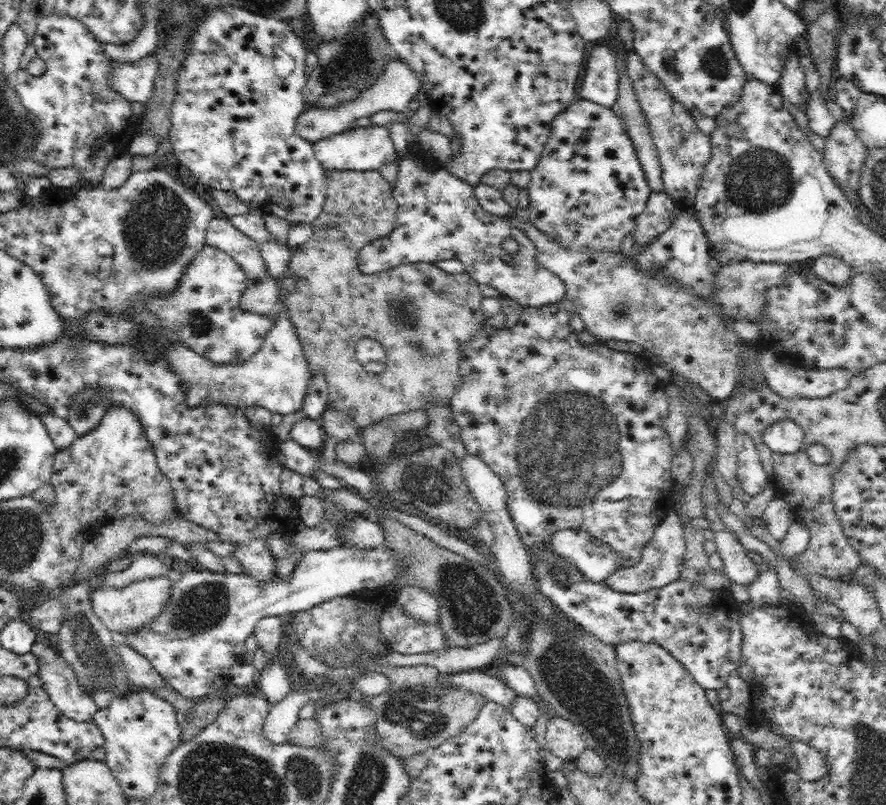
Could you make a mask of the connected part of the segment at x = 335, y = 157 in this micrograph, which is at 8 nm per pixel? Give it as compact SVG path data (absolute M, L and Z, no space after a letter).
M354 126L341 134L332 135L314 143L313 150L316 159L325 170L379 170L384 164L398 161L400 158L400 154L395 150L395 145L386 126Z

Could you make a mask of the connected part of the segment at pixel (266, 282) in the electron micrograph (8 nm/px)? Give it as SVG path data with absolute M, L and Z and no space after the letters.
M267 276L264 280L250 285L244 290L240 298L240 307L250 312L274 317L280 305L278 299L275 298L276 292L276 280Z

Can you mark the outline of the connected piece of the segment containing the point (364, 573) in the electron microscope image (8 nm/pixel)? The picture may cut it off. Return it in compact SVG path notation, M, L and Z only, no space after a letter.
M340 546L330 550L309 550L297 556L298 561L290 578L277 575L268 582L258 582L246 573L215 573L211 570L189 570L174 578L172 594L166 610L154 618L152 624L140 628L140 632L128 634L121 639L138 654L152 663L161 678L177 693L186 698L202 700L215 697L231 683L230 669L245 661L245 641L255 632L257 623L267 616L299 613L332 598L358 593L363 589L384 587L405 573L405 564L395 560L387 546L380 548L355 548Z

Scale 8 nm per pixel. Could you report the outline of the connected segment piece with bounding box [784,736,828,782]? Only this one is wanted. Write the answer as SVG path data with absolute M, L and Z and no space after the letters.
M791 736L784 737L791 744L791 753L798 759L799 765L796 772L801 777L800 780L814 782L827 774L828 763L826 763L826 760L828 759L818 749Z

